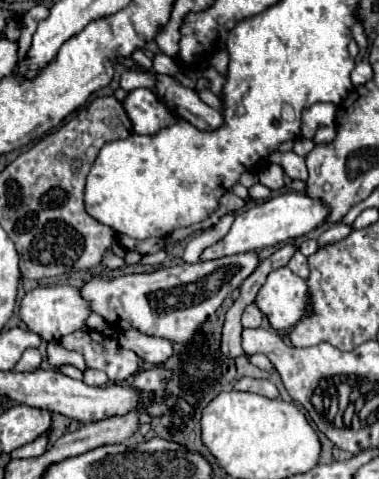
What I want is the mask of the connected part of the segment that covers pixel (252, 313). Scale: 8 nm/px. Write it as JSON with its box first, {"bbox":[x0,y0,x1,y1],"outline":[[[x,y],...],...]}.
{"bbox":[241,303,263,327],"outline":[[[255,303],[247,305],[245,311],[243,311],[243,317],[241,317],[241,325],[243,327],[261,327],[261,319],[263,319],[263,313],[259,311],[259,307]]]}

